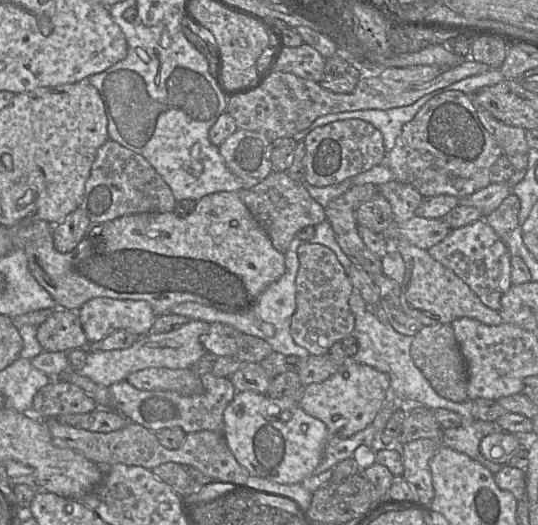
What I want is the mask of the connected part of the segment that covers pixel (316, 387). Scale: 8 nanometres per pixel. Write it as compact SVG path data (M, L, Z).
M350 360L325 381L306 386L299 404L306 413L325 423L330 436L350 437L372 423L389 394L391 384L386 373Z

